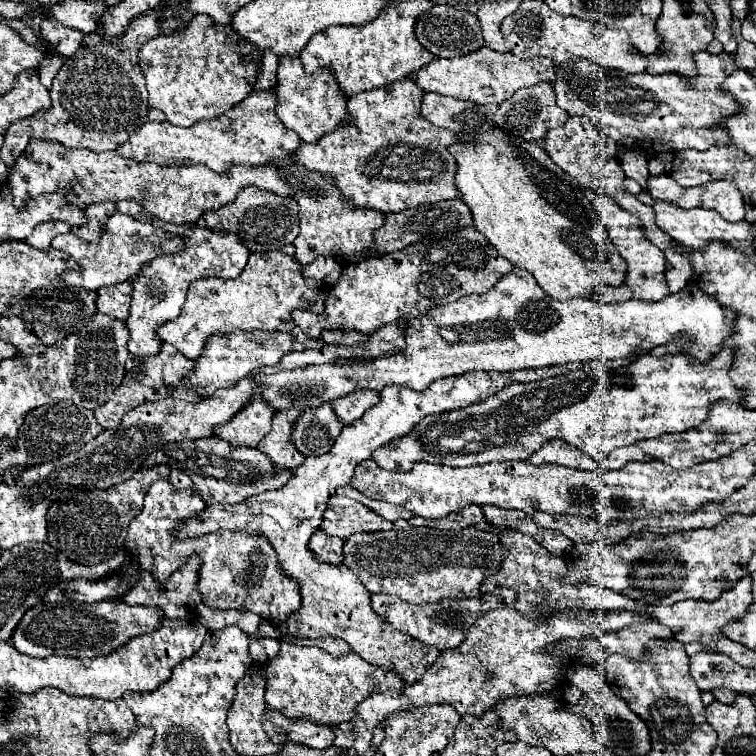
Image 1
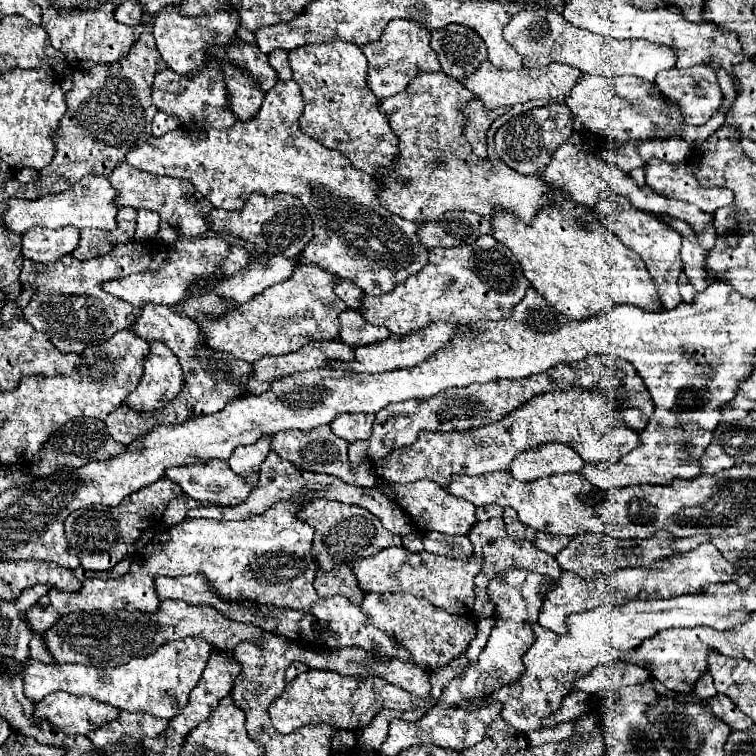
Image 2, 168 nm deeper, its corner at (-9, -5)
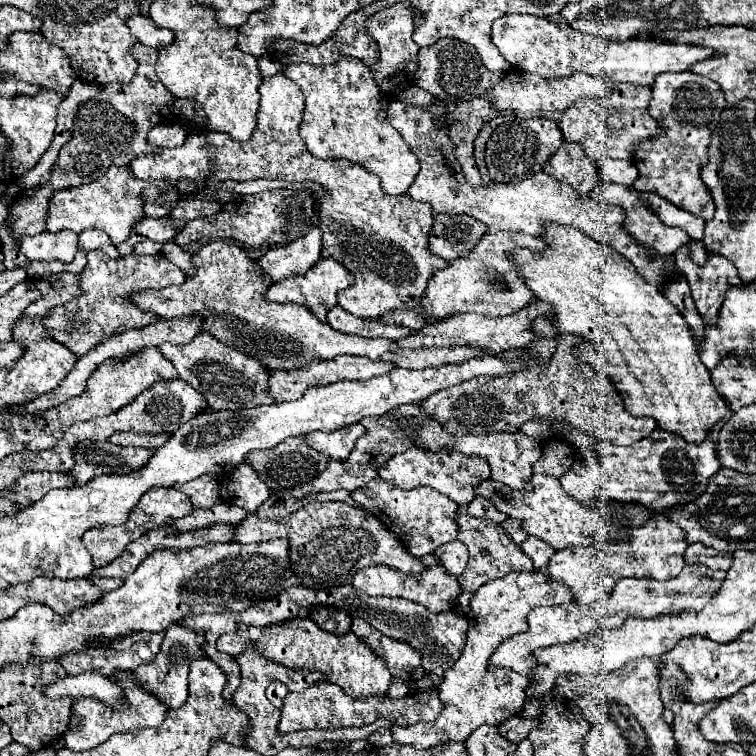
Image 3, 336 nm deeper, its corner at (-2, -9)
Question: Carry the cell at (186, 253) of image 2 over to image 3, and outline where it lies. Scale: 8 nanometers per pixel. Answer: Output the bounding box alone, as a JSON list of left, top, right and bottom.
[129,242,491,370]

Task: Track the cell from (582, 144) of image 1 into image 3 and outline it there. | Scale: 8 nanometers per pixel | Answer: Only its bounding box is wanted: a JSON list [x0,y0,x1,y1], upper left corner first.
[675,244,745,324]

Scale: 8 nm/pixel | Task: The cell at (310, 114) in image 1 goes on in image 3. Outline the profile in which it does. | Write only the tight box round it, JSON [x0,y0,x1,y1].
[283,58,419,196]

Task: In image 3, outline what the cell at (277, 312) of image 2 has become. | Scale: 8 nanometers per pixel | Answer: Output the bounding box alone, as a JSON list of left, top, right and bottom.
[267,258,353,320]

